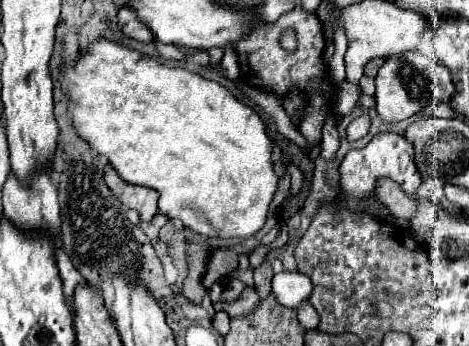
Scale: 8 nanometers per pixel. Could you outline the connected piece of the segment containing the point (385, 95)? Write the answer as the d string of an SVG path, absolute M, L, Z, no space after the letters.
M407 51L399 57L387 57L387 61L379 67L375 83L377 83L377 93L375 93L377 113L383 123L399 123L431 103L449 105L449 99L453 95L451 73L441 65L419 63L419 53L413 51Z

